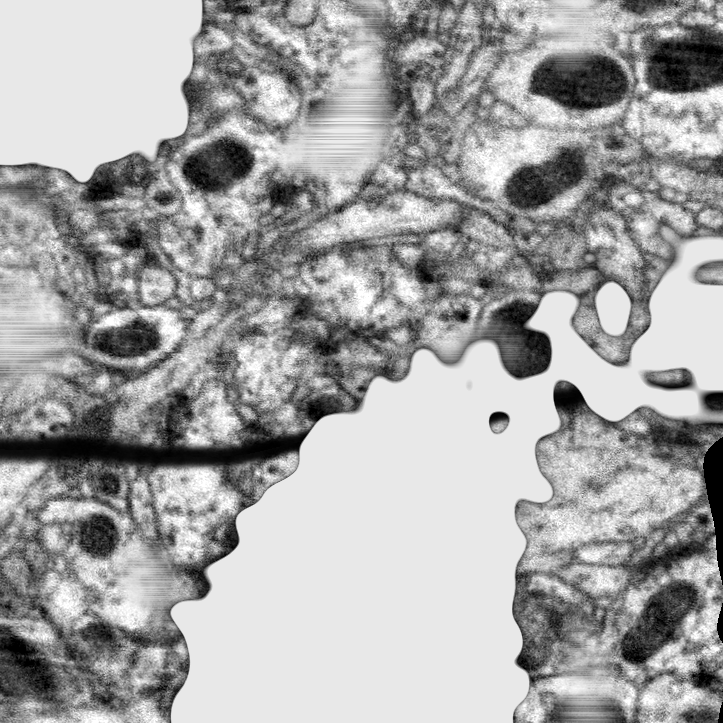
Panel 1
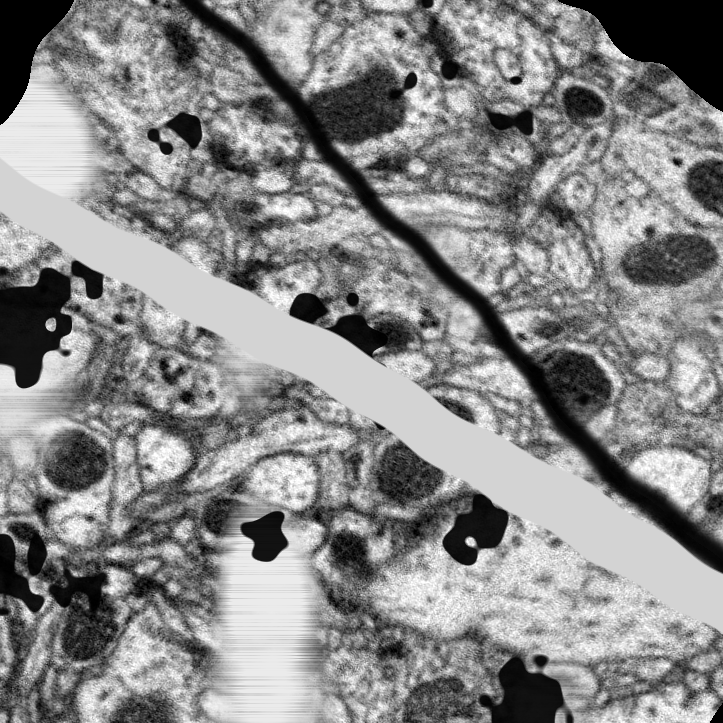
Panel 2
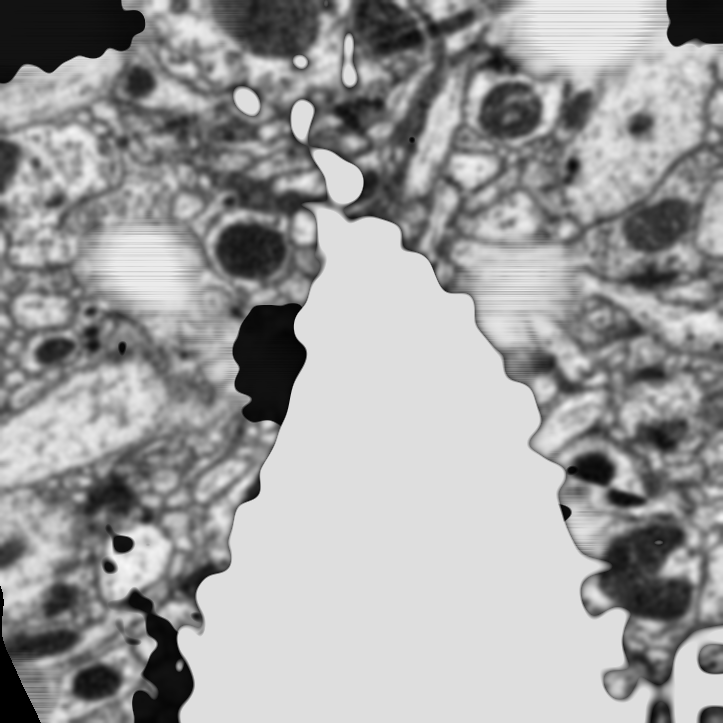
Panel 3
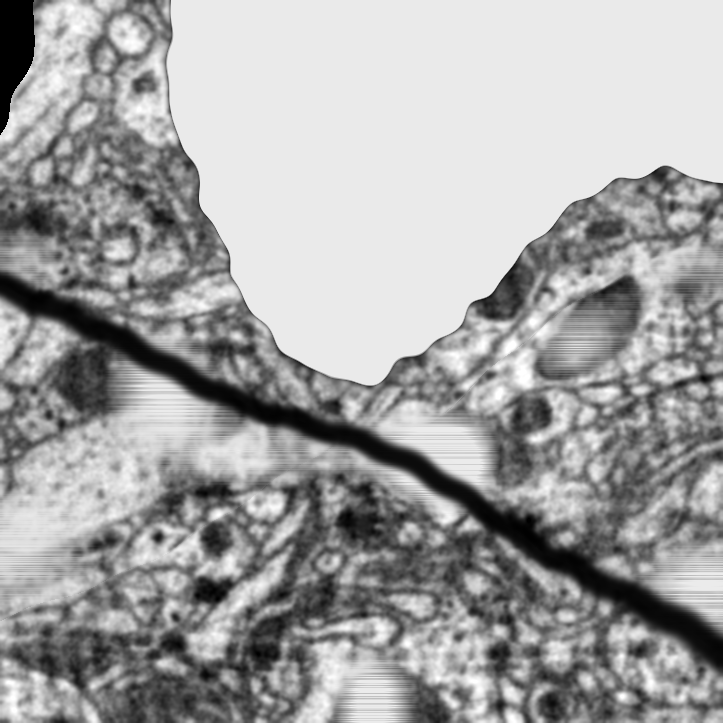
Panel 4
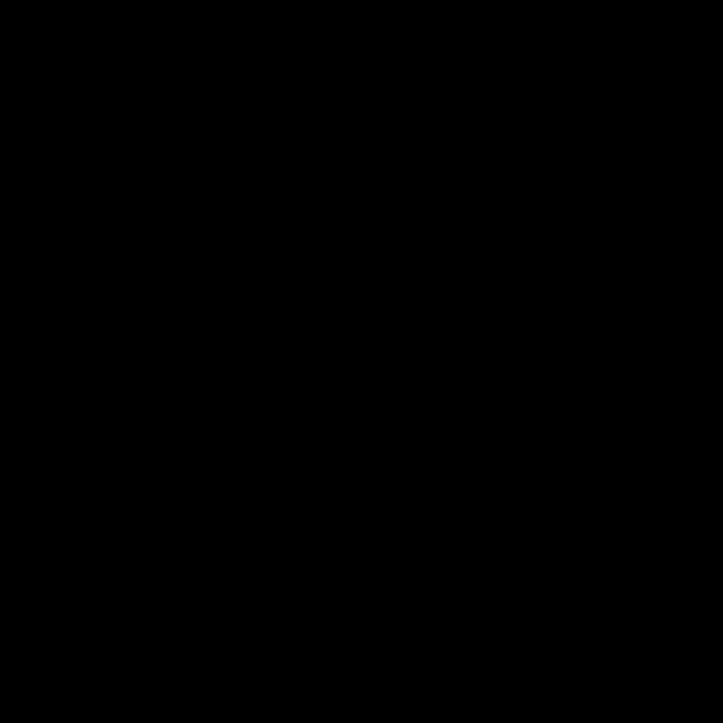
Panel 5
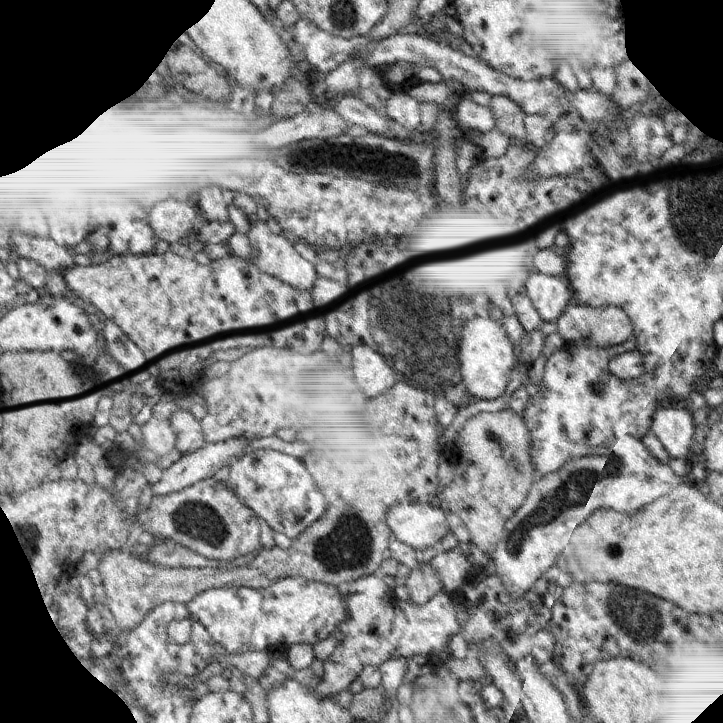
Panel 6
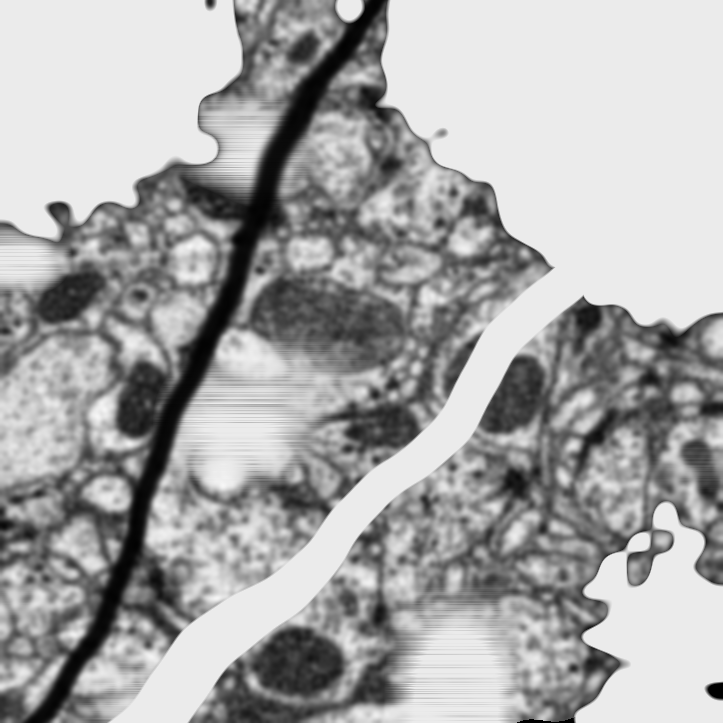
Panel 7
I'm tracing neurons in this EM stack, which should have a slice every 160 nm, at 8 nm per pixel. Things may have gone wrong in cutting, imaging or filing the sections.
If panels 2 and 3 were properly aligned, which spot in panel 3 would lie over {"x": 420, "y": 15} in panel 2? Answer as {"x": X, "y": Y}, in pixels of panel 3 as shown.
{"x": 655, "y": 656}

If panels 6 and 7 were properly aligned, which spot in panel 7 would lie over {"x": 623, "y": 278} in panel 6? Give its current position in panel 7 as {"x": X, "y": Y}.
{"x": 256, "y": 524}

